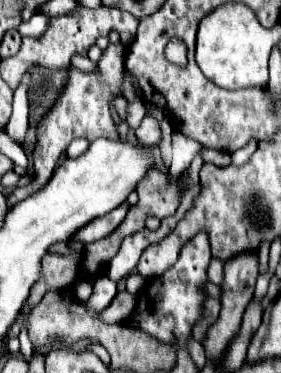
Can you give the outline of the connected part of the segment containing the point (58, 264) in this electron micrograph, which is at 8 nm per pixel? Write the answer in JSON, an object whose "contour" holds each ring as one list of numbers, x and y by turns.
{"contour":[[78,240,68,242,70,254,46,254,42,260,42,272,38,284,32,286,28,304,36,306,48,290,60,290,74,282,76,278,76,258,84,250,84,244]]}

